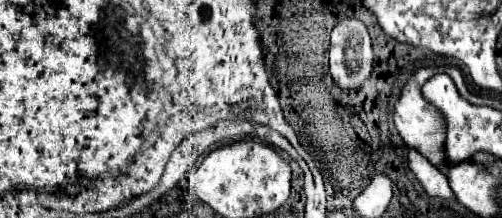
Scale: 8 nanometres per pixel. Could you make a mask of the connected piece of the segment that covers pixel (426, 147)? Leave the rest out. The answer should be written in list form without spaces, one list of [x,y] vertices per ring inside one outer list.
[[[420,67],[412,73],[412,77],[402,87],[402,93],[394,105],[392,119],[394,119],[394,127],[398,129],[398,133],[406,145],[410,145],[410,147],[418,149],[422,155],[430,157],[430,161],[434,161],[434,165],[446,167],[446,165],[442,165],[442,163],[446,163],[444,155],[442,155],[444,153],[444,135],[446,135],[444,119],[432,105],[426,105],[426,101],[420,97],[420,89],[422,89],[424,81],[428,81],[436,73],[438,73],[438,69],[434,69],[434,67]]]

